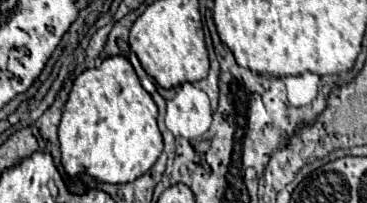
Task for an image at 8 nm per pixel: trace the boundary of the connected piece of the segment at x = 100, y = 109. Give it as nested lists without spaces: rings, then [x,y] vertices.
[[[109,56],[101,62],[99,68],[89,68],[75,78],[63,108],[63,118],[59,124],[59,142],[63,154],[61,162],[69,176],[85,172],[101,182],[121,184],[133,182],[155,164],[155,160],[163,152],[163,138],[157,128],[157,106],[147,94],[147,90],[141,86],[131,62],[125,56]]]

